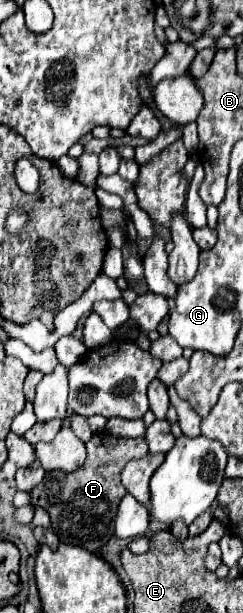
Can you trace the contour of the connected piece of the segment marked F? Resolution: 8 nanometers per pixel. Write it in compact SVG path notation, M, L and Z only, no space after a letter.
M93 434L87 442L87 460L79 472L47 472L43 484L31 492L31 506L43 508L49 518L49 530L59 536L61 544L79 546L89 552L99 552L113 538L113 520L119 500L127 494L121 486L121 470L127 462L147 454L143 438L111 438L109 434Z

